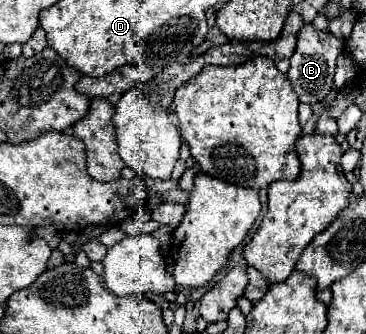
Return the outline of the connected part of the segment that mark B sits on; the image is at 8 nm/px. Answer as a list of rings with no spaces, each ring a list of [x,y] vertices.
[[[305,24],[297,32],[297,48],[295,54],[291,56],[291,66],[289,66],[289,80],[293,84],[293,90],[299,96],[301,104],[315,104],[321,102],[329,90],[333,88],[333,74],[335,74],[335,64],[339,54],[343,52],[343,42],[337,40],[329,32],[315,30],[311,24]]]

